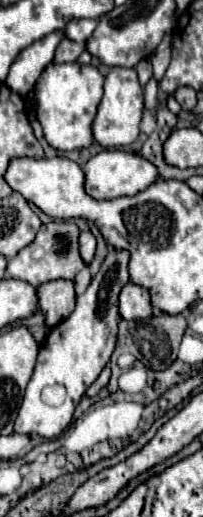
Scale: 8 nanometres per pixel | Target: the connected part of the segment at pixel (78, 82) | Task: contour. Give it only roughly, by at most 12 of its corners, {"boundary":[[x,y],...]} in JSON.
{"boundary":[[51,63],[37,119],[59,151],[89,147],[103,97],[93,65]]}

